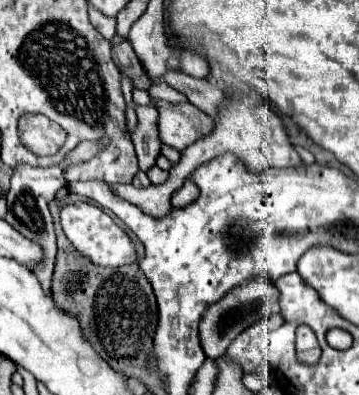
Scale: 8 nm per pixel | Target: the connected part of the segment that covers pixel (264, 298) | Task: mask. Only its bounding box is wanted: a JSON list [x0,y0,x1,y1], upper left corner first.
[199,277,281,359]

